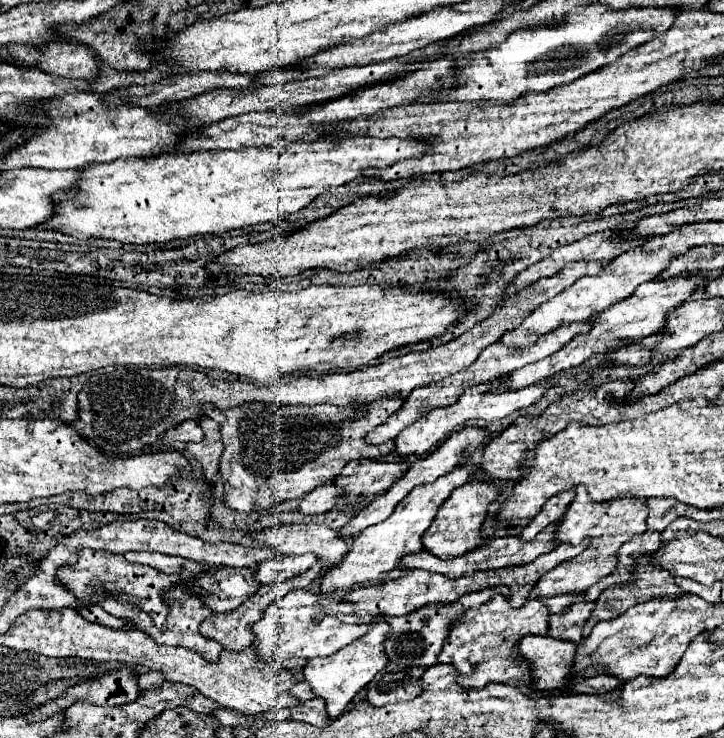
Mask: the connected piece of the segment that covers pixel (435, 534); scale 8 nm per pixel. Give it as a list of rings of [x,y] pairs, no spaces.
[[[472,481],[452,491],[448,501],[444,501],[440,511],[436,513],[428,531],[422,535],[424,549],[440,559],[452,559],[472,551],[476,545],[480,545],[480,525],[488,513],[488,503],[492,503],[496,495],[498,495],[498,487],[486,481]]]

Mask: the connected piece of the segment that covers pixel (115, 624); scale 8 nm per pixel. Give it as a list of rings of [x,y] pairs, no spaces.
[[[92,605],[92,607],[82,607],[78,609],[78,613],[88,619],[90,623],[98,623],[98,625],[104,625],[104,627],[112,627],[112,629],[122,629],[126,625],[126,621],[118,619],[118,617],[112,617],[110,613],[106,613],[102,607],[98,605]]]

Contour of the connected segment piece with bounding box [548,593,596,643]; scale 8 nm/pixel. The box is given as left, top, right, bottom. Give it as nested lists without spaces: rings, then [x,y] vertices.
[[[584,593],[576,595],[574,603],[566,611],[556,613],[548,619],[550,635],[556,637],[556,639],[572,639],[574,643],[580,643],[582,625],[590,617],[590,613],[594,609],[594,603],[596,601],[586,601]]]

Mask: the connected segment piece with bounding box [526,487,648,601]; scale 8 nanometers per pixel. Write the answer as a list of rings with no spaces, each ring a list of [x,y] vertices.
[[[576,487],[574,501],[568,505],[568,509],[564,511],[564,517],[556,525],[554,545],[560,545],[560,543],[578,545],[584,539],[590,539],[590,543],[578,557],[562,561],[552,571],[544,573],[544,577],[538,579],[536,587],[530,591],[526,601],[536,599],[536,597],[556,597],[556,595],[564,595],[564,593],[588,591],[604,575],[614,571],[616,553],[618,553],[620,545],[630,541],[634,535],[640,535],[646,531],[646,517],[648,517],[648,507],[644,505],[644,501],[616,499],[610,503],[592,503],[586,489]]]

